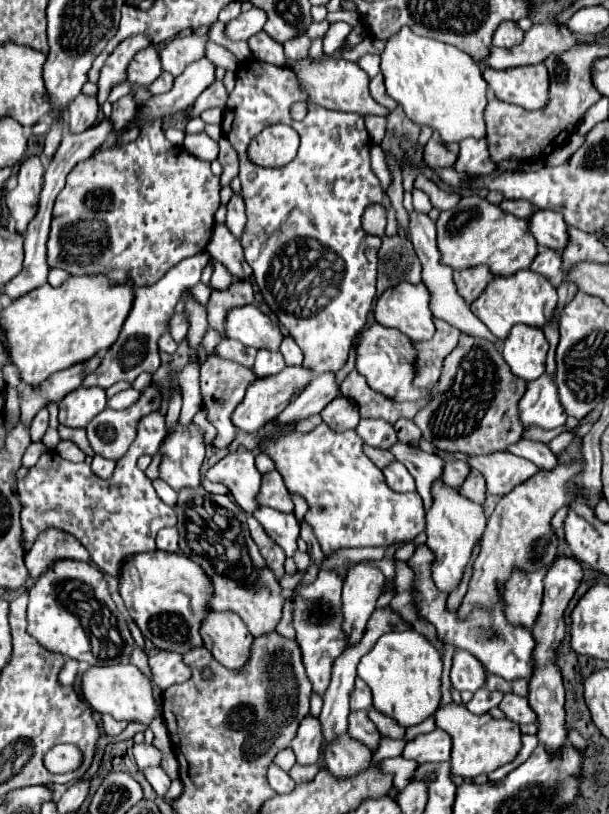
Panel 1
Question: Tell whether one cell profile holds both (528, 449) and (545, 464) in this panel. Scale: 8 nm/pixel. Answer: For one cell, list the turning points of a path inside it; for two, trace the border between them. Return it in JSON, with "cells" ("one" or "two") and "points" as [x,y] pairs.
{"cells":"one","points":[[536,457]]}

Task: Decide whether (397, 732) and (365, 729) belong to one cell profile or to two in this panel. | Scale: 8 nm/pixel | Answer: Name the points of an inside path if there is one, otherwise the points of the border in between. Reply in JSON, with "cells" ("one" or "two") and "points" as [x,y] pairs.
{"cells":"two","points":[[368,711],[368,716],[370,720],[375,724],[376,728],[382,735],[382,738]]}

